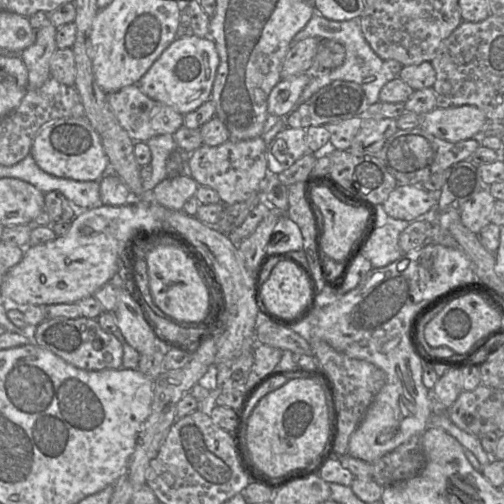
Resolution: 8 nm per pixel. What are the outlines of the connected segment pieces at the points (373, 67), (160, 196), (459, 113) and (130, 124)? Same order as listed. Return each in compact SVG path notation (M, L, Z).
M316 12L306 26L294 36L291 41L291 47L299 41L310 37L316 37L320 40L333 40L342 44L346 50L346 57L344 63L331 73L325 75L312 75L310 82L298 99L297 105L307 101L321 88L337 80L351 81L359 84L367 97L369 105L372 105L379 101L380 91L383 86L396 77L399 77L385 67L385 64L383 64L384 60L382 60L370 47L362 33L359 19L332 21Z
M179 175L161 181L153 190L154 199L172 210L182 210L185 202L195 196L200 185L191 177Z
M473 105L436 107L420 114L419 127L437 138L458 142L478 136L487 120L485 113Z
M137 84L128 85L117 92L107 94L107 101L122 128L135 142L147 142L162 134L174 134L182 125L184 115L173 108L149 98Z

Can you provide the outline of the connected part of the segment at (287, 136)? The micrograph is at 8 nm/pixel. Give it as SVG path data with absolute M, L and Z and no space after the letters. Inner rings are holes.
M285 127L266 148L270 175L280 174L308 152L306 129Z

